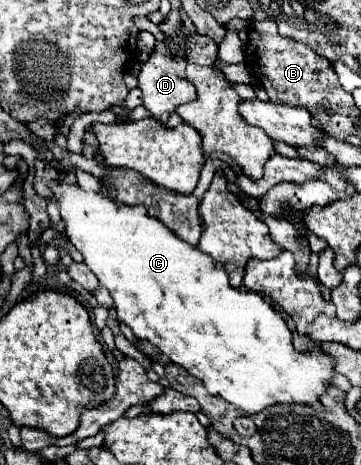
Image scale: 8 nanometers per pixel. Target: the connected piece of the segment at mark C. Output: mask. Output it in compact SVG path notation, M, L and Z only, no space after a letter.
M60 180L48 182L52 200L58 204L66 238L82 254L84 264L96 274L100 286L108 288L114 298L118 320L130 326L134 336L150 342L174 364L184 366L200 378L210 394L222 396L226 402L256 414L270 404L314 404L326 392L334 372L334 360L320 350L298 352L292 346L292 332L280 312L260 294L232 288L222 264L210 260L198 246L186 244L176 232L166 228L162 220L148 216L144 206L128 206L118 200L108 200L106 194L82 190L78 184Z

